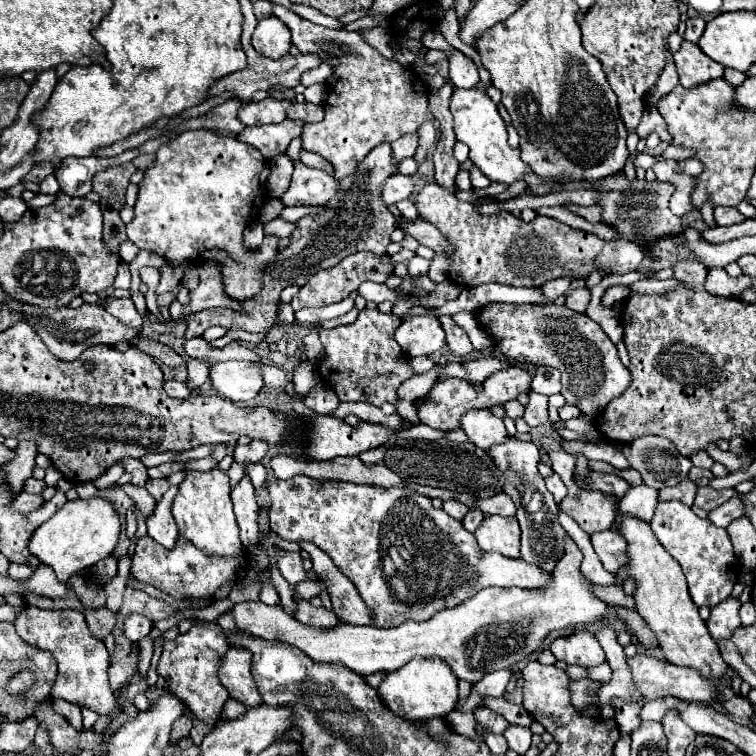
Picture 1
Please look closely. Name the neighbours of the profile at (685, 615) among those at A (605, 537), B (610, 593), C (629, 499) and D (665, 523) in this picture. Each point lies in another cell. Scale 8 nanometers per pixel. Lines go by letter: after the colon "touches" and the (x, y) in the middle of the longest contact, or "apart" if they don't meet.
A: touches (626, 546)
B: touches (634, 601)
C: touches (636, 519)
D: touches (675, 562)

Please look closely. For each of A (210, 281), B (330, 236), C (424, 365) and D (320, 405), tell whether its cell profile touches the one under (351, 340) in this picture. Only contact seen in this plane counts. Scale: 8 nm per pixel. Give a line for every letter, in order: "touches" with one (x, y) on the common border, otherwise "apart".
A: apart
B: apart
C: touches (410, 367)
D: touches (332, 389)

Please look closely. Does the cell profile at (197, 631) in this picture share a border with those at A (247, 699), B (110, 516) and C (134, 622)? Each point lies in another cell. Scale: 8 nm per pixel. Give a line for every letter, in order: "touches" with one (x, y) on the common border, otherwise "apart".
A: touches (219, 677)
B: apart
C: apart

